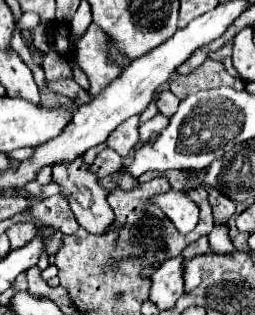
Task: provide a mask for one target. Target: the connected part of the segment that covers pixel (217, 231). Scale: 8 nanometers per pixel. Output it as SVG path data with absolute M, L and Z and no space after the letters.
M213 225L213 231L209 233L209 245L213 253L235 253L235 245L229 237L227 225Z

